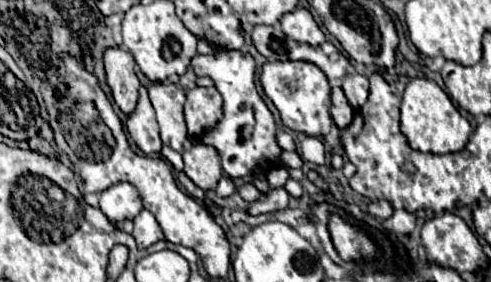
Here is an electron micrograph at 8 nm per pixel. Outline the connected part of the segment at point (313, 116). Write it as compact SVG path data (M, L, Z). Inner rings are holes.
M275 61L265 63L261 69L261 85L267 97L275 103L281 113L281 121L285 127L293 131L301 131L305 135L323 137L329 133L331 119L331 87L327 83L325 73L311 63L305 61Z

